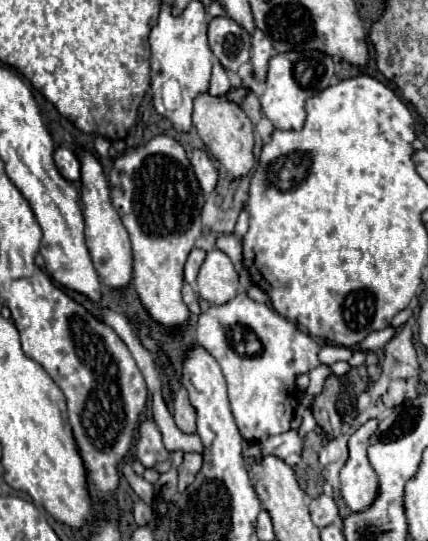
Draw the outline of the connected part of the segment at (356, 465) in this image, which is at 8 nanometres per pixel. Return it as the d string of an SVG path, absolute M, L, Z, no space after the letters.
M369 420L349 438L349 458L339 474L341 496L353 512L369 508L375 492L379 492L375 472L367 460L367 440L375 428L377 420Z

